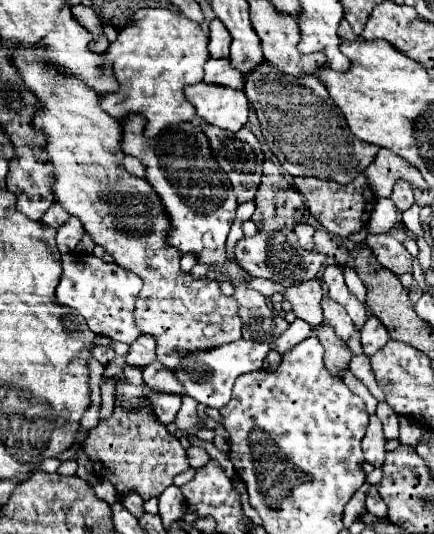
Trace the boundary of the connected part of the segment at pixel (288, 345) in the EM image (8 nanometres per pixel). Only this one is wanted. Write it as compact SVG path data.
M294 319L294 323L292 323L274 343L270 344L270 348L274 351L278 351L280 355L284 355L288 349L292 349L294 345L302 343L304 339L308 339L310 333L312 333L312 327L310 327L306 321Z

